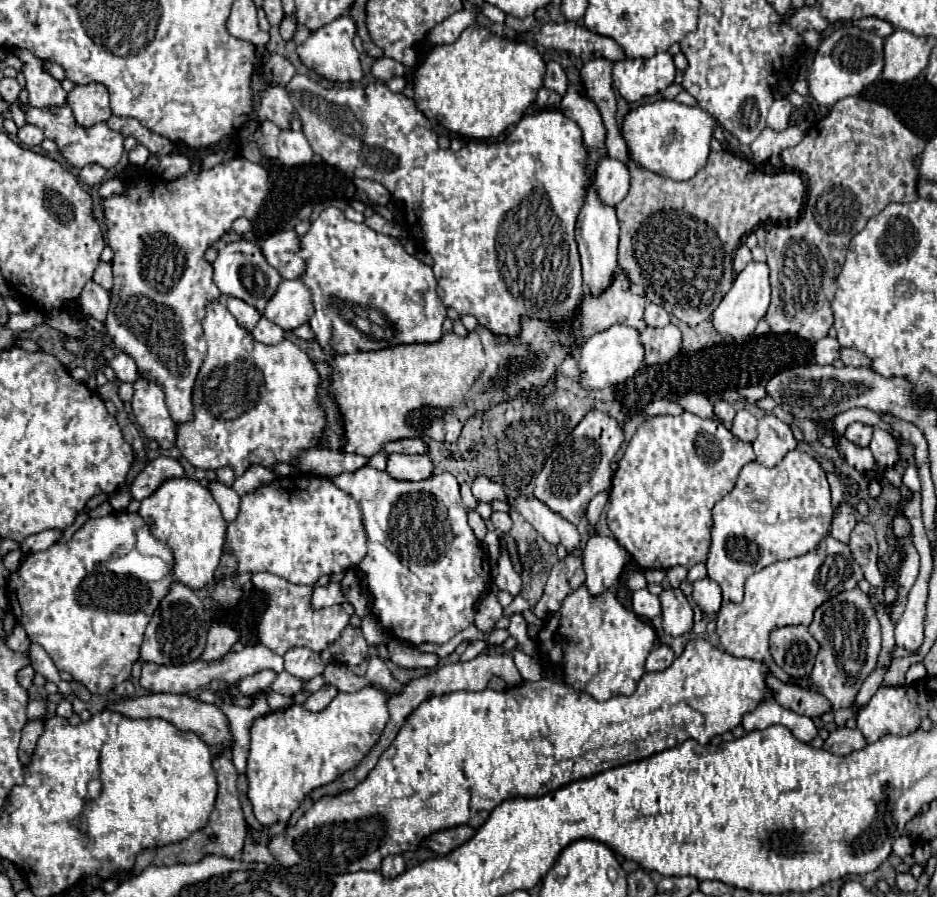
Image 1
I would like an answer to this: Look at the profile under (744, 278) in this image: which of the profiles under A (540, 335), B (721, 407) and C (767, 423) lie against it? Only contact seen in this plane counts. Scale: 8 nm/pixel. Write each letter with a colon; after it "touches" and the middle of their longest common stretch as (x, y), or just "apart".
A: apart
B: apart
C: apart

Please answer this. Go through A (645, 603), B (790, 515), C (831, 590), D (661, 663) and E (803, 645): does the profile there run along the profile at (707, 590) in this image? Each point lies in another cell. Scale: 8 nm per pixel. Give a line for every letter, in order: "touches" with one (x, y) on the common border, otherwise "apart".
A: apart
B: touches (718, 586)
C: touches (718, 610)
D: apart
E: apart

